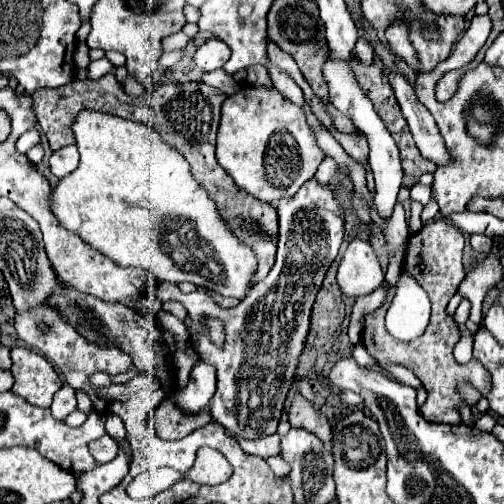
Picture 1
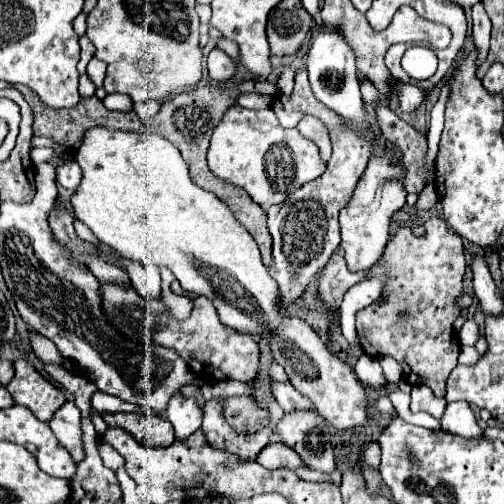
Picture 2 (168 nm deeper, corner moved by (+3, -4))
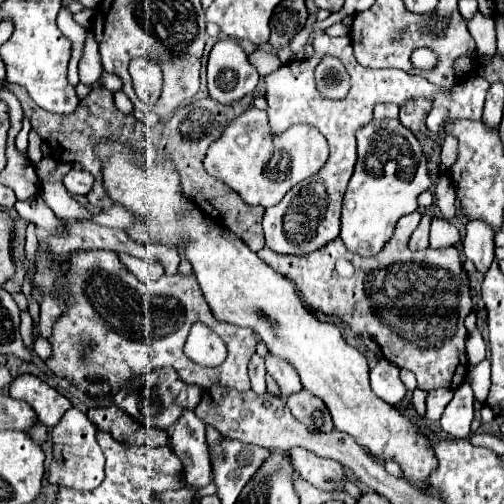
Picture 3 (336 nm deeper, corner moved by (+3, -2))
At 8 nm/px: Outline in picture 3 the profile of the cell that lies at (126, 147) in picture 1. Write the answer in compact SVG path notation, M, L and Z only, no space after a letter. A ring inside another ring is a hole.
M111 138L99 140L95 154L103 164L105 194L113 204L129 210L135 220L125 230L131 240L139 244L163 244L175 250L183 248L183 256L191 264L203 296L219 322L251 328L271 354L287 360L297 370L303 388L325 402L337 430L351 434L357 444L377 458L395 458L415 484L429 476L437 466L433 450L429 450L429 440L419 434L407 416L371 392L365 356L341 338L335 324L319 322L299 300L295 286L285 276L267 266L237 234L213 224L197 208L183 192L179 172L169 154L153 148L131 148Z

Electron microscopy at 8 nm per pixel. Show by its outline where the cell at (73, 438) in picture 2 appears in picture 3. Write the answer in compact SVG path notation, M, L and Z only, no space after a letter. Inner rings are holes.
M71 408L65 412L59 424L51 430L51 440L53 440L53 462L49 468L51 484L69 486L77 490L91 490L103 482L105 458L95 440L95 430L97 428L93 426L93 422L89 422L87 414L83 414L79 408Z

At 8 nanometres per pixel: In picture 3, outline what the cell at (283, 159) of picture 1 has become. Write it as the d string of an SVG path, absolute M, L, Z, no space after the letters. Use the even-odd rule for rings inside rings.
M247 108L241 116L227 122L223 134L209 146L203 166L207 174L231 186L251 206L273 206L305 178L311 178L329 160L329 146L317 128L293 124L281 136L271 134L265 110ZM269 166L269 178L267 178Z

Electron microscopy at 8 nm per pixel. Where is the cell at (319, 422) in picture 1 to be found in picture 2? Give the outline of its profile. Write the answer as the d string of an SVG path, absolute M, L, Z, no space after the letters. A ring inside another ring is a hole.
M271 382L271 390L275 400L279 402L279 406L285 412L293 412L293 410L315 410L311 400L307 396L303 396L301 392L297 392L289 382Z

